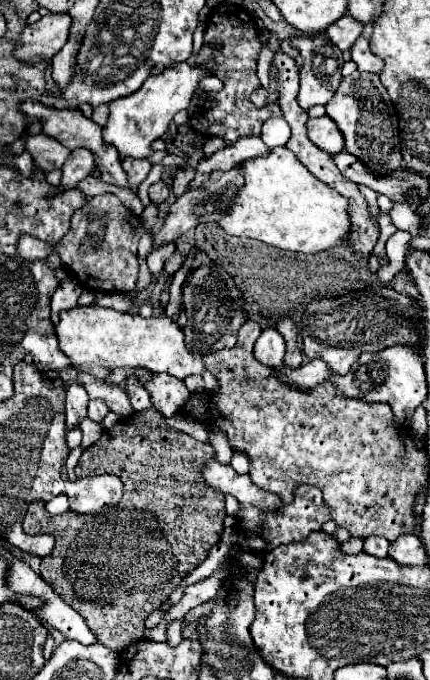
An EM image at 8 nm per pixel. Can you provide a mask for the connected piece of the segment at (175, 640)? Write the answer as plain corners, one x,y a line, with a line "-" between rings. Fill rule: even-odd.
172,622
168,628
168,644
176,646
182,642
182,622

